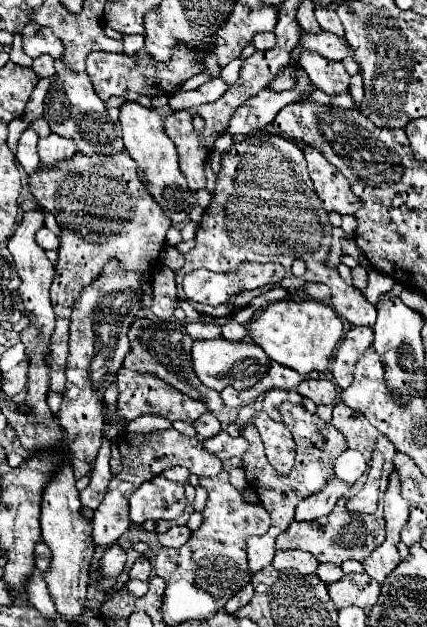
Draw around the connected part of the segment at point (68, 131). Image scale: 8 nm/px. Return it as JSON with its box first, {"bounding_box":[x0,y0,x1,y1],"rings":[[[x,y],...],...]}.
{"bounding_box":[44,60,124,154],"rings":[[[54,60],[56,80],[50,84],[44,100],[44,118],[48,120],[54,134],[72,138],[82,154],[116,154],[124,152],[124,142],[120,134],[120,124],[106,116],[106,106],[100,102],[92,88],[86,72],[70,70],[62,60]]]}

